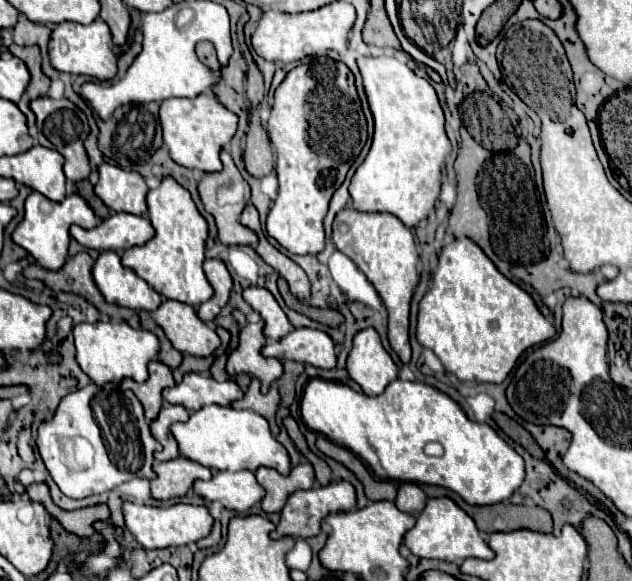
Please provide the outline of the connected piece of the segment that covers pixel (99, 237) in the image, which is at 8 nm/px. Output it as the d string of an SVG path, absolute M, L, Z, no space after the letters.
M114 213L94 229L82 229L78 225L72 225L70 235L88 249L116 251L116 249L128 249L134 245L144 245L156 235L156 231L150 219L144 215Z

